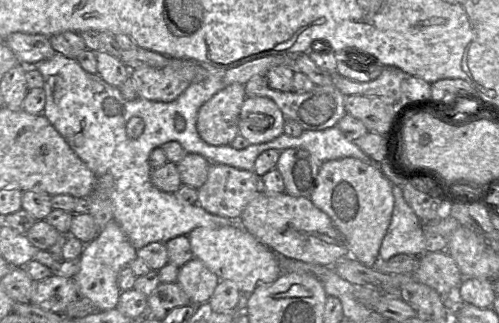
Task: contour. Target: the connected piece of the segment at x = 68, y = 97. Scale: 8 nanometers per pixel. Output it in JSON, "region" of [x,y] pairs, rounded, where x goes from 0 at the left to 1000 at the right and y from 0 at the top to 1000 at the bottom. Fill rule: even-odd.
{"region":[[[118,161],[98,183],[54,207],[70,207],[86,235],[86,276],[92,291],[86,347],[90,362],[192,545],[222,539],[228,548],[232,588],[226,678],[271,771],[283,771],[307,749],[333,755],[351,734],[377,731],[395,703],[481,700],[479,678],[423,663],[397,628],[383,635],[353,598],[319,588],[301,557],[301,474],[341,437],[357,440],[375,477],[393,474],[407,483],[423,508],[509,529],[511,495],[527,467],[537,464],[537,440],[501,446],[485,464],[475,464],[461,449],[419,449],[395,406],[397,344],[413,313],[451,269],[447,223],[455,217],[421,214],[419,232],[407,251],[383,257],[351,310],[325,316],[283,300],[253,310],[238,269],[214,257],[196,226],[170,220],[150,180],[132,176]],[[267,359],[289,372],[287,412],[275,427],[255,418],[253,387]],[[355,359],[365,359],[371,372],[365,406],[351,393]]]}

